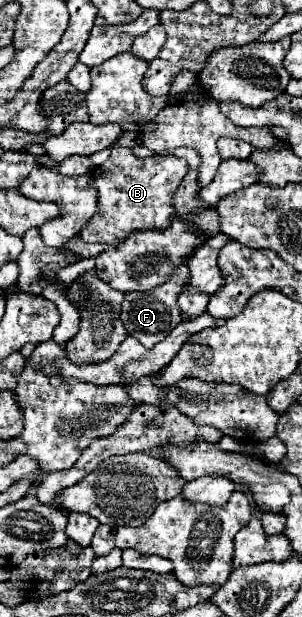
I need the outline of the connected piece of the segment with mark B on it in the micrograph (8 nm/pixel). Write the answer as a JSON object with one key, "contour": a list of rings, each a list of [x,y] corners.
{"contour":[[[112,147],[110,157],[96,169],[98,209],[96,215],[84,225],[80,237],[88,243],[106,243],[116,247],[132,231],[168,229],[176,209],[172,207],[172,195],[180,185],[180,179],[188,173],[188,163],[174,155],[150,155],[140,159],[126,147]]]}

